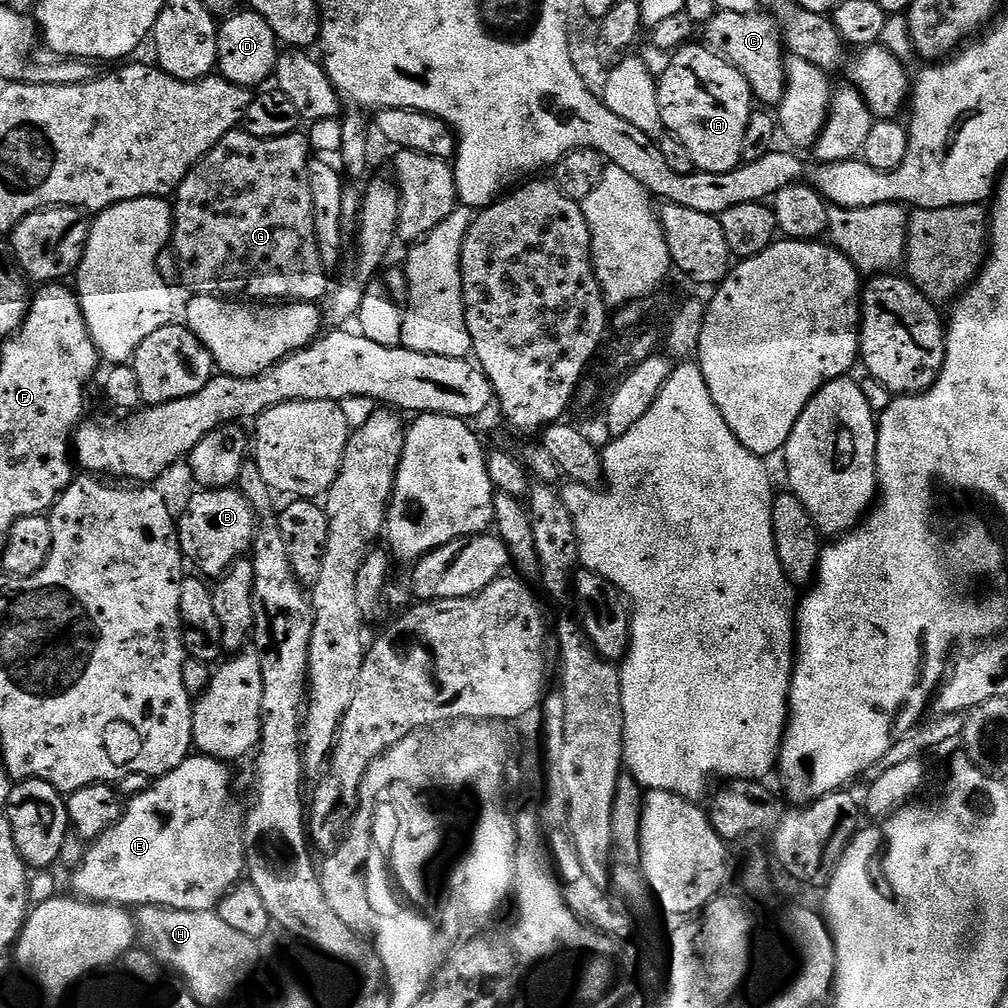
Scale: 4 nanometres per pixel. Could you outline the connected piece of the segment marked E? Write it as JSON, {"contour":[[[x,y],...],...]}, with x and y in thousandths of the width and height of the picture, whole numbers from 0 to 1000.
{"contour":[[[199,748],[188,749],[187,753],[181,756],[173,764],[169,764],[164,770],[152,773],[151,778],[144,786],[139,786],[131,795],[126,795],[125,801],[120,805],[119,814],[109,823],[101,826],[96,833],[90,834],[86,838],[87,846],[79,853],[79,858],[75,861],[75,866],[71,869],[70,884],[78,892],[94,895],[96,897],[113,897],[122,899],[124,902],[145,901],[152,902],[171,902],[173,904],[211,904],[217,902],[222,888],[239,876],[243,868],[243,844],[242,844],[242,814],[243,807],[238,804],[238,798],[230,791],[230,766],[225,757],[221,754],[214,754],[210,750]]]}

